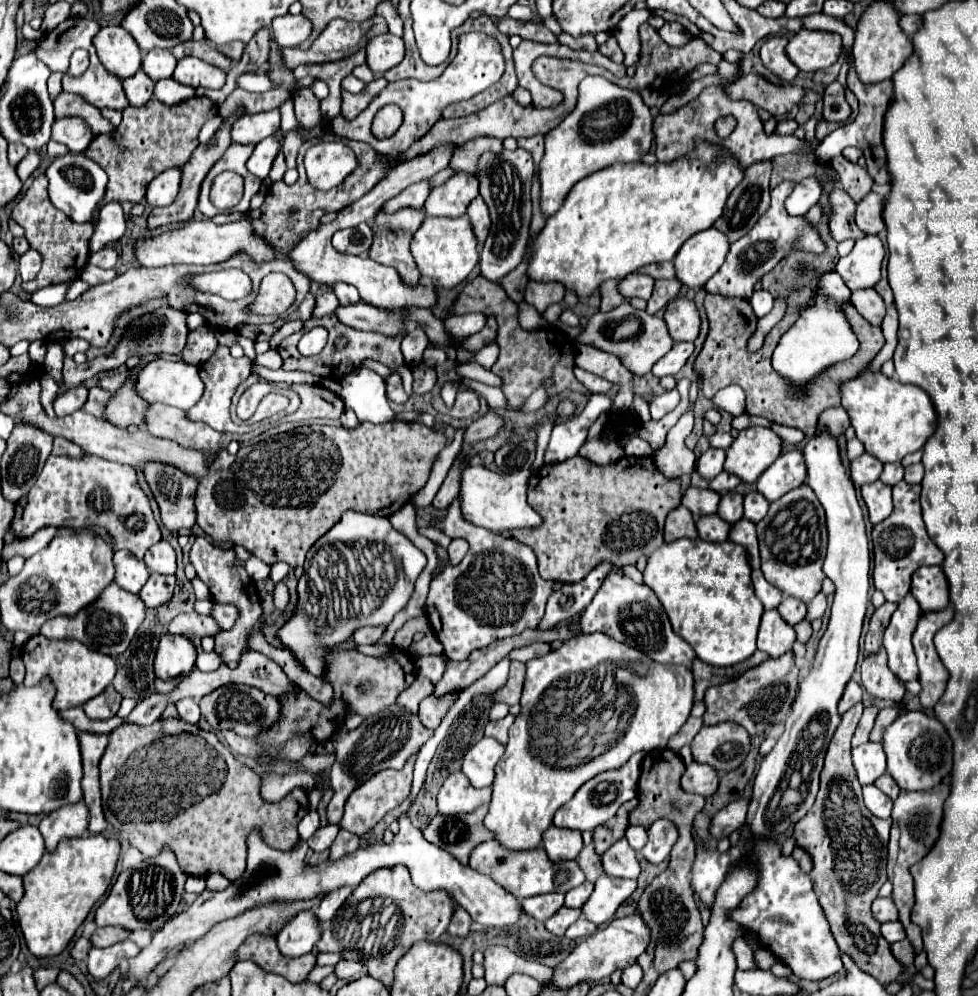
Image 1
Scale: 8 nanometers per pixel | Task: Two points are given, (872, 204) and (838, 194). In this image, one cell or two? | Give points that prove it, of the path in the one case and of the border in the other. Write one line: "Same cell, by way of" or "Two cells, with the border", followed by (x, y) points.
Two cells, with the border (856, 202), (855, 223), (857, 224), (857, 227), (859, 227), (859, 229), (861, 229), (861, 231), (863, 231), (863, 233), (866, 234)

